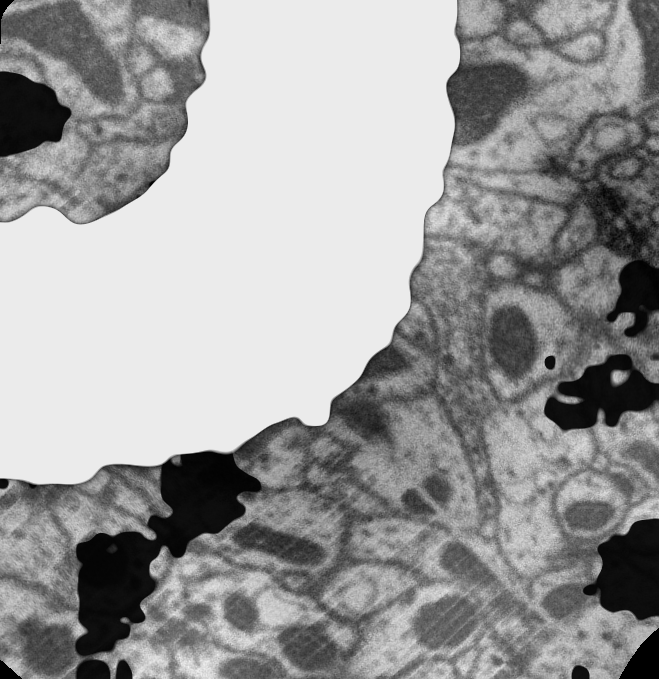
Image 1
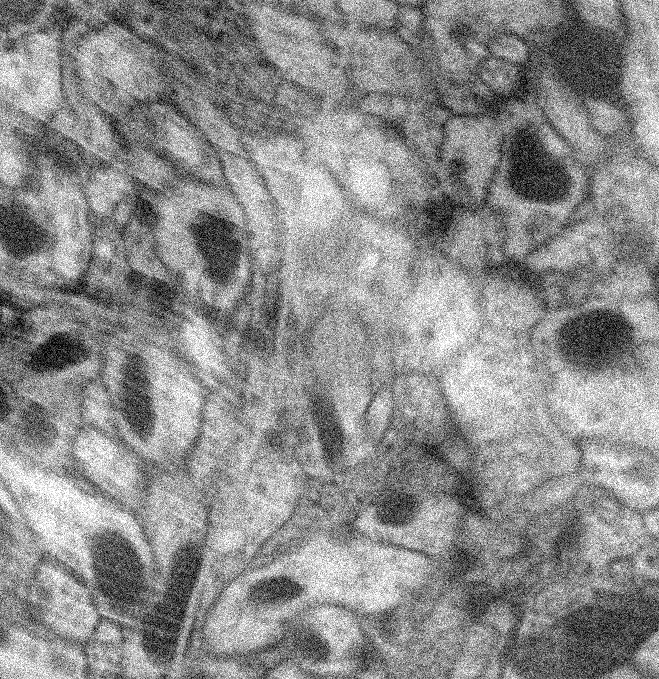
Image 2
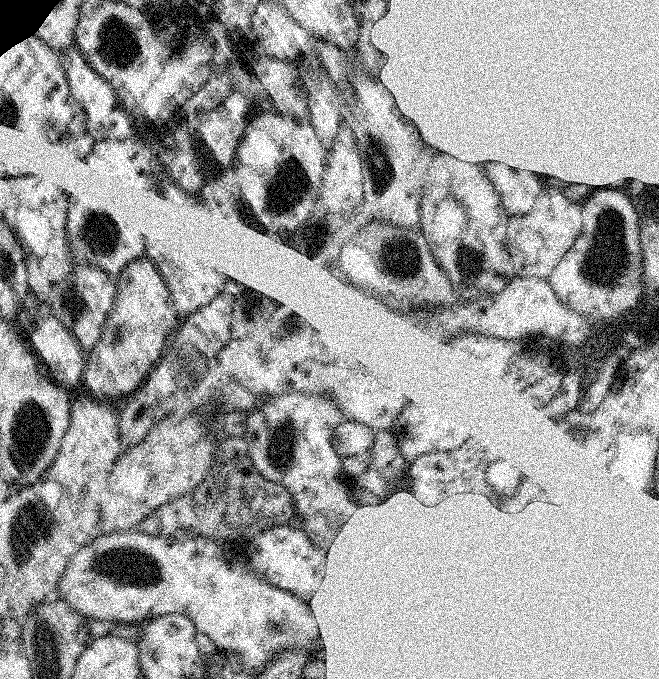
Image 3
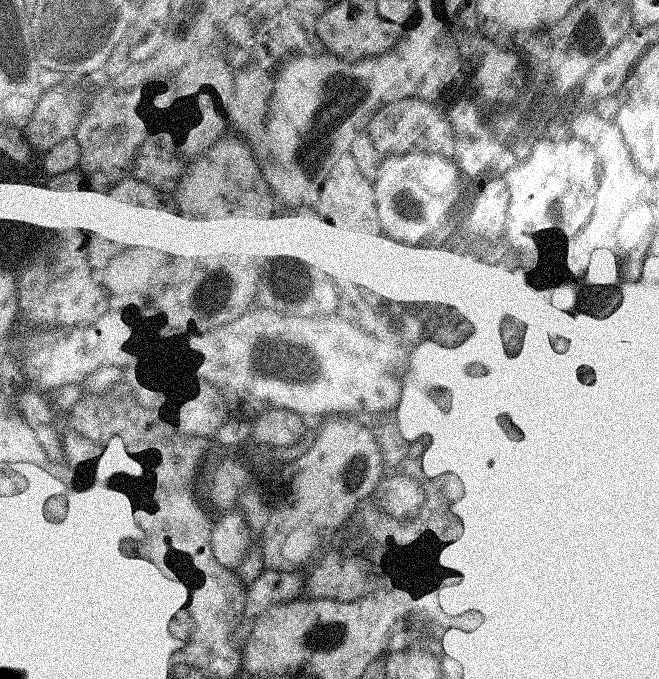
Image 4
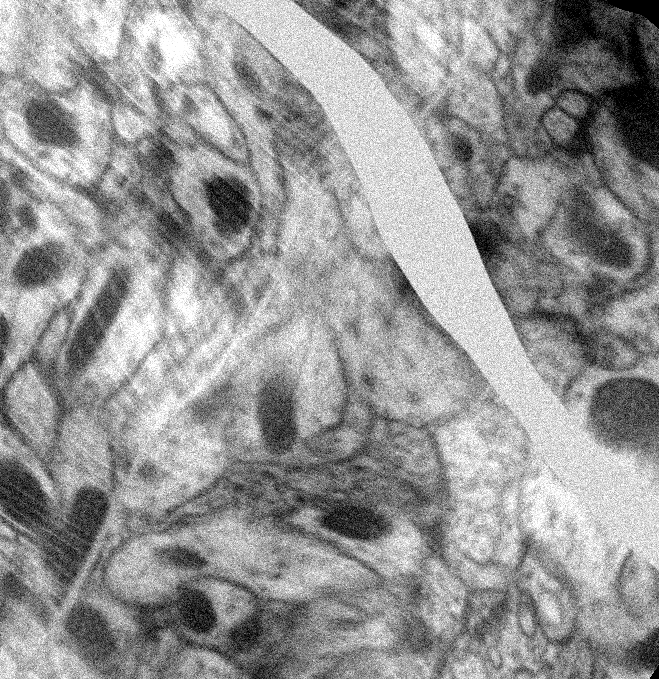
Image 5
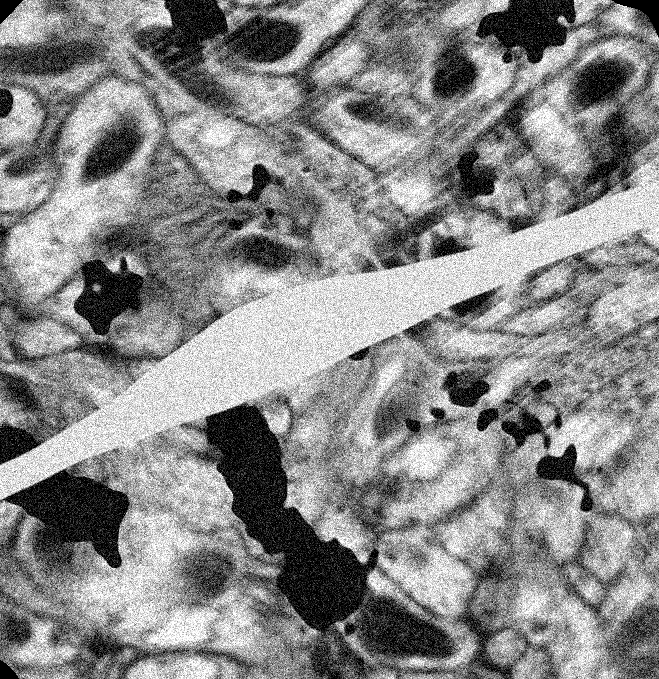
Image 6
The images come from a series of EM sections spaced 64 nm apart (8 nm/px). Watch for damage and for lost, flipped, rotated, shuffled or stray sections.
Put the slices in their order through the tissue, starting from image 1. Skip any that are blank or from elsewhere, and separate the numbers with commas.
1, 5, 2, 6, 3, 4

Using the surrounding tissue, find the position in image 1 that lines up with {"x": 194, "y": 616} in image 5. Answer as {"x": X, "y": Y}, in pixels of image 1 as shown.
{"x": 596, "y": 514}

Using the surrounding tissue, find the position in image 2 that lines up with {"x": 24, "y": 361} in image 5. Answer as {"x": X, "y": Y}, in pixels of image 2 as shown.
{"x": 80, "y": 425}

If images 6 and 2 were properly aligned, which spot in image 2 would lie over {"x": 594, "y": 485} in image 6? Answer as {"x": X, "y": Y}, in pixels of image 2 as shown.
{"x": 328, "y": 27}

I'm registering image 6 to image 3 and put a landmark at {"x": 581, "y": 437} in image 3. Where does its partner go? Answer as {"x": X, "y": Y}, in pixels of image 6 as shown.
{"x": 209, "y": 579}

